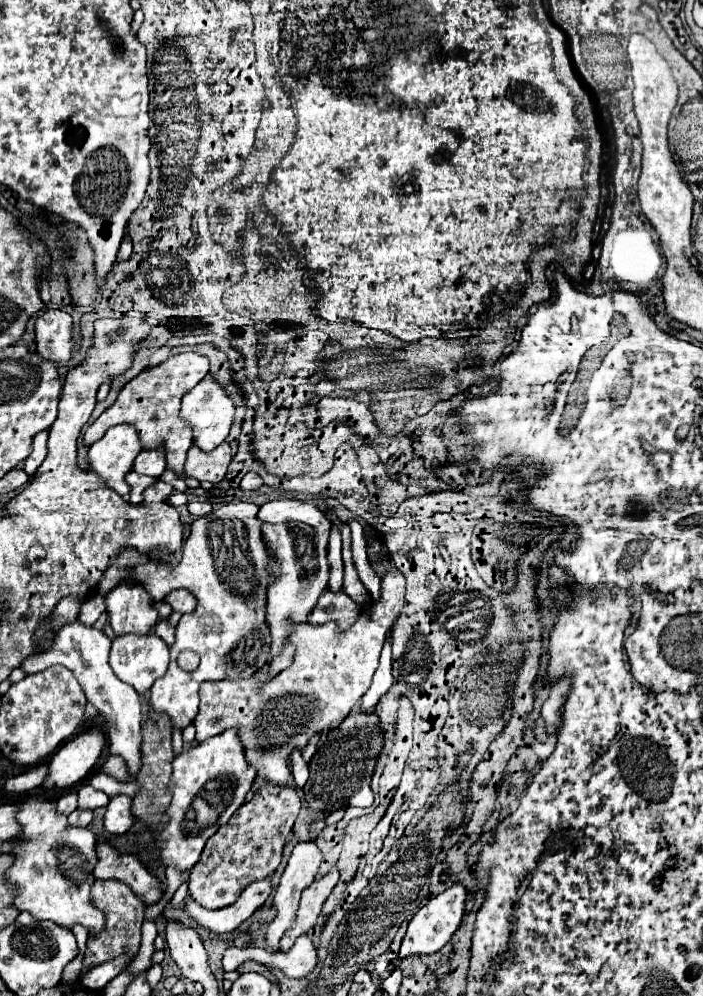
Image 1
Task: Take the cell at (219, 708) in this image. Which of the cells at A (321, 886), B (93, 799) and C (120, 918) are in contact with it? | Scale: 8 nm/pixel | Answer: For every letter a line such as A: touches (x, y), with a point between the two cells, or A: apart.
A: apart
B: apart
C: apart

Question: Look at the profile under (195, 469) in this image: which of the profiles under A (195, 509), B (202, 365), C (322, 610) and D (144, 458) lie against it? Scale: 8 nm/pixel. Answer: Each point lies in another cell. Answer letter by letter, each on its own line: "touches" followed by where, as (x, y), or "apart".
A: apart
B: touches (184, 467)
C: apart
D: apart

